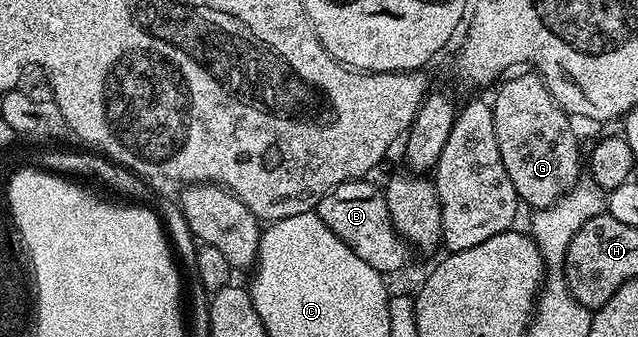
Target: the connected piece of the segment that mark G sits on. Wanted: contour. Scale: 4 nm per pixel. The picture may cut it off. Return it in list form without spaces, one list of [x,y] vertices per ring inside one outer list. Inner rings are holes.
[[[527,74],[505,78],[495,88],[496,99],[491,100],[492,116],[494,137],[498,137],[498,153],[502,153],[502,165],[506,165],[510,181],[514,181],[516,195],[521,204],[528,206],[529,203],[532,209],[539,209],[553,207],[581,182],[580,143],[576,140],[573,120],[568,112],[554,101],[550,89],[546,89],[539,75]]]

